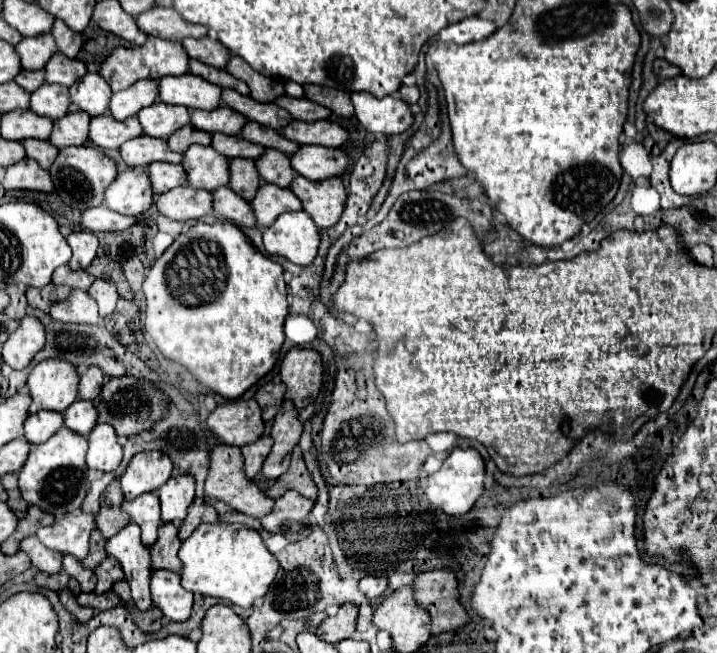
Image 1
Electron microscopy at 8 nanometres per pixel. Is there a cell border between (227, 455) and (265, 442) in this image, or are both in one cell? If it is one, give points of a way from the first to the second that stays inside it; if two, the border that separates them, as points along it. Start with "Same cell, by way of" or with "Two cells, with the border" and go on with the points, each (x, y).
Two cells, with the border (240, 447), (241, 452), (243, 453), (246, 475), (249, 478), (256, 479)

